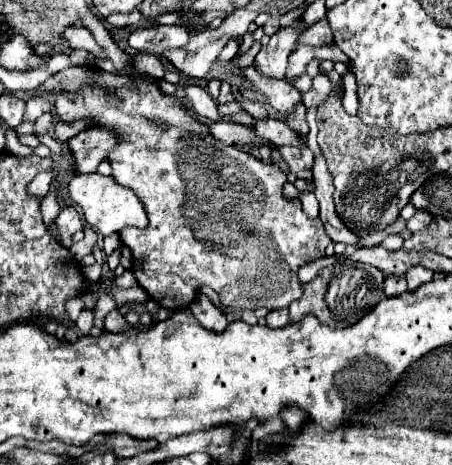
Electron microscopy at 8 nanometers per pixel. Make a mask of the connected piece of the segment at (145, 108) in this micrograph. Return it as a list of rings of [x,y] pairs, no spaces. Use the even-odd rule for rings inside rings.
[[[138,81],[138,91],[130,91],[128,87],[84,87],[74,93],[56,93],[54,105],[62,121],[92,117],[92,127],[102,123],[120,133],[122,143],[108,155],[112,177],[136,193],[150,219],[148,229],[124,229],[120,231],[120,239],[132,249],[130,271],[138,279],[138,285],[160,307],[168,311],[188,309],[188,305],[196,301],[202,285],[212,287],[218,293],[222,308],[234,307],[240,311],[254,311],[260,307],[266,307],[268,311],[284,309],[302,297],[298,267],[306,261],[326,257],[324,249],[328,247],[330,237],[320,225],[320,219],[308,219],[304,215],[300,199],[286,199],[282,195],[286,173],[278,165],[264,163],[246,151],[220,145],[220,141],[204,129],[204,123],[186,115],[178,99],[164,95],[150,81]],[[108,93],[120,95],[122,103],[118,107],[108,105]],[[186,211],[196,211],[196,217],[186,217]],[[194,223],[200,223],[200,235],[196,233]]]

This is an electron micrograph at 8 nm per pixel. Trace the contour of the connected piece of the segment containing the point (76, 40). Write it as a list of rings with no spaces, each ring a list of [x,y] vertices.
[[[68,27],[68,29],[62,33],[62,39],[64,39],[70,47],[74,47],[74,49],[86,49],[86,51],[90,51],[90,53],[96,55],[96,57],[106,57],[106,51],[94,41],[92,33],[90,33],[88,29],[84,29],[84,27],[80,27],[80,29]]]

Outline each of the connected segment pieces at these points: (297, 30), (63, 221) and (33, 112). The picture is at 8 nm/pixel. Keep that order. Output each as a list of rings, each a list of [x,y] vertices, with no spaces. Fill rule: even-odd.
[[[294,19],[288,27],[280,27],[266,45],[262,45],[260,53],[256,55],[254,63],[256,67],[268,75],[268,77],[276,77],[276,79],[284,79],[286,73],[286,63],[290,53],[294,51],[300,35],[304,33],[306,23],[304,19]]]
[[[62,207],[60,215],[56,219],[56,225],[60,231],[60,235],[56,239],[64,245],[72,245],[72,235],[82,229],[82,219],[80,219],[80,213],[76,211],[76,207]]]
[[[32,97],[26,103],[26,111],[24,111],[24,121],[36,121],[42,113],[52,111],[54,105],[46,99],[46,97]]]

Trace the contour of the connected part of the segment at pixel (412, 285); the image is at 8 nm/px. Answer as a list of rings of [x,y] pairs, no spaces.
[[[412,267],[412,269],[408,269],[408,273],[406,273],[408,289],[410,289],[410,291],[416,291],[420,285],[432,281],[432,277],[434,277],[432,271],[428,271],[428,269],[424,269],[424,267]]]

